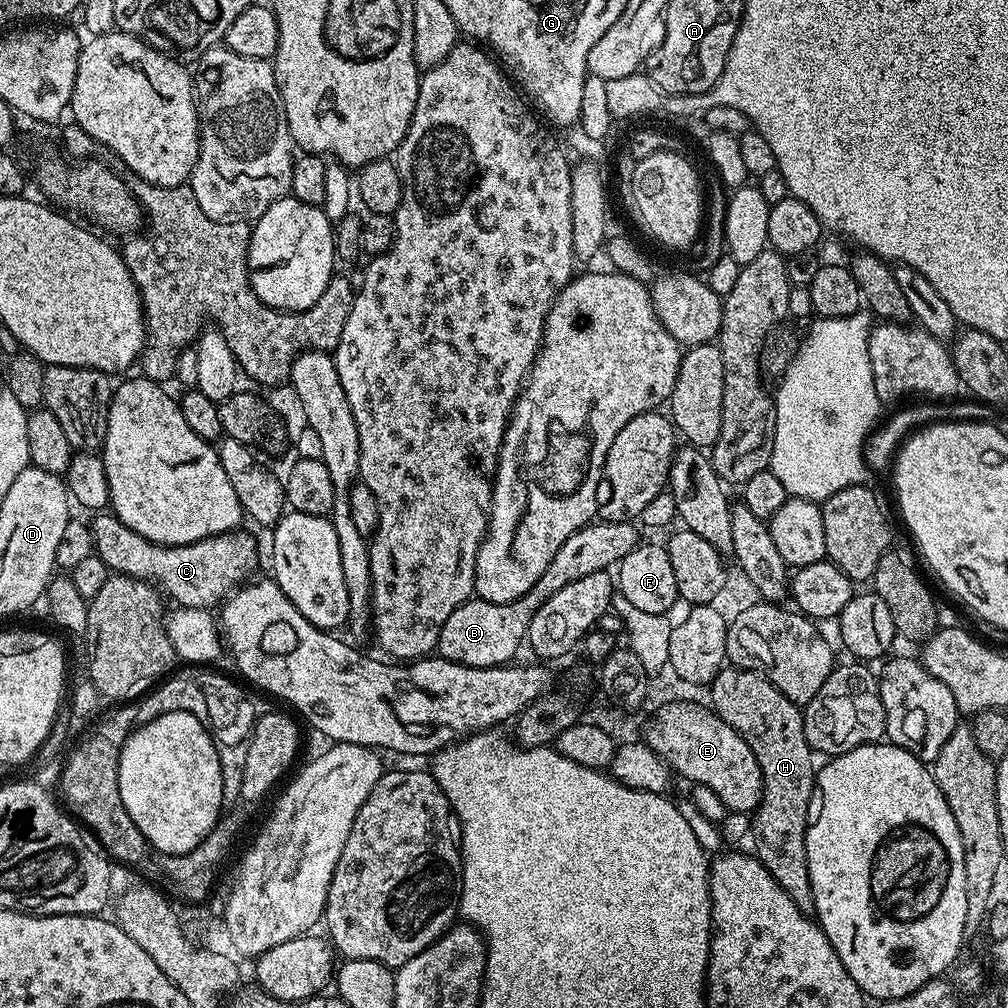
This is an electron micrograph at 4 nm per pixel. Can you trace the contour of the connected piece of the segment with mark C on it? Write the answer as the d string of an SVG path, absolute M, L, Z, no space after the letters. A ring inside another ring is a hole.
M96 514L91 519L95 555L106 562L108 569L122 576L151 582L167 599L169 596L176 600L172 602L181 608L215 609L253 575L251 572L255 570L256 559L260 556L255 538L245 530L208 536L193 544L169 546L151 544L146 538L142 538L142 534L130 530L130 526L126 526L114 514Z

